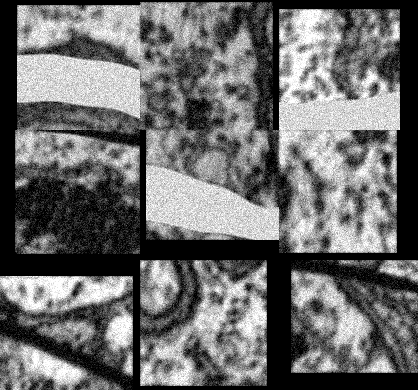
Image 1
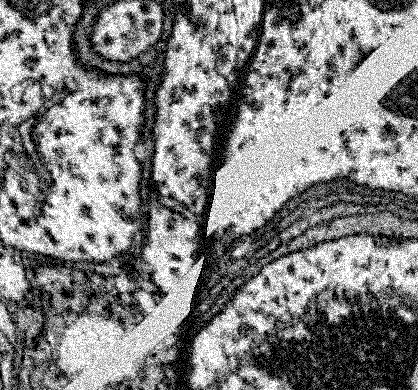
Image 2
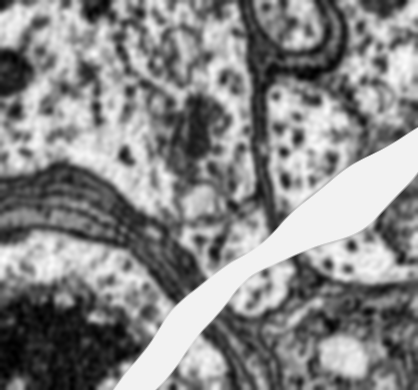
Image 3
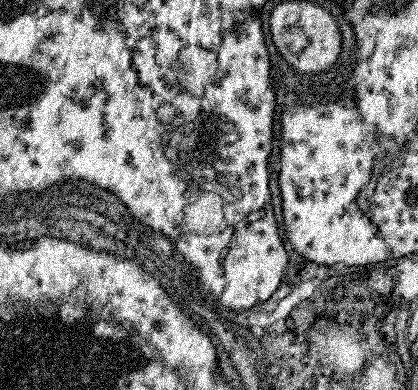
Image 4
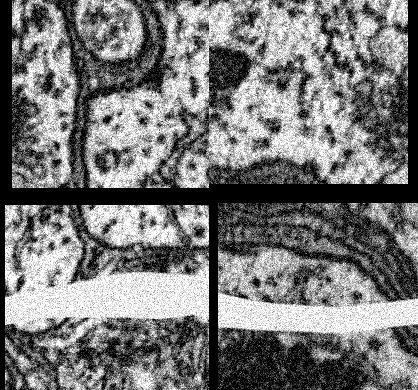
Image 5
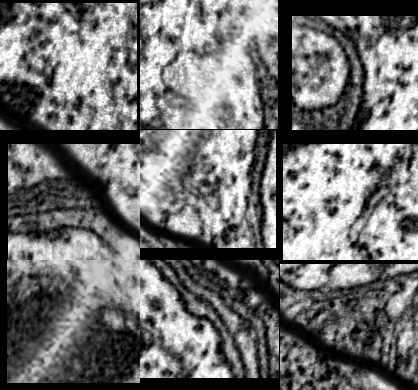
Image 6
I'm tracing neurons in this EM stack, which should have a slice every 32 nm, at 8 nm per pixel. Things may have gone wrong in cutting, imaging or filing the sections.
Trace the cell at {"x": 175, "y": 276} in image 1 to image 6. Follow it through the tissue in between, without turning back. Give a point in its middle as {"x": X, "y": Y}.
{"x": 312, "y": 68}

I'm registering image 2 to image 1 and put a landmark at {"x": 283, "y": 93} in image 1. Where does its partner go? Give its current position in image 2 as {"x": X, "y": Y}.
{"x": 113, "y": 209}

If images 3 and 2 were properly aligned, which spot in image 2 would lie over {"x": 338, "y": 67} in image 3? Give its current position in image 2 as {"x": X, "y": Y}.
{"x": 71, "y": 69}

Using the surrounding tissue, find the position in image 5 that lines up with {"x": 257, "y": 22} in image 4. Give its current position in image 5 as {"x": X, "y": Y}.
{"x": 60, "y": 10}

